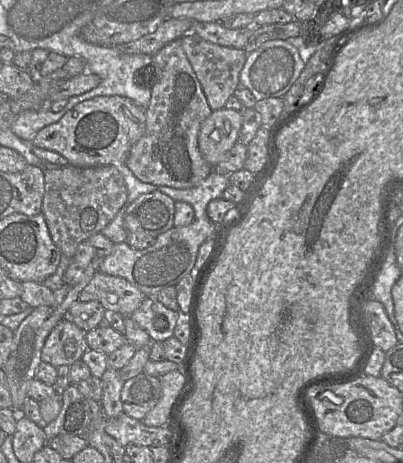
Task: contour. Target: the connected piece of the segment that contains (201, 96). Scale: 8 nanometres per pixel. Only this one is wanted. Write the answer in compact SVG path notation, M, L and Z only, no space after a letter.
M176 39L152 55L151 68L144 70L145 80L150 83L151 99L146 108L146 130L130 150L127 167L140 181L157 186L187 189L200 185L212 172L211 165L198 148L198 135L202 122L213 112L202 86L184 52L181 39Z

